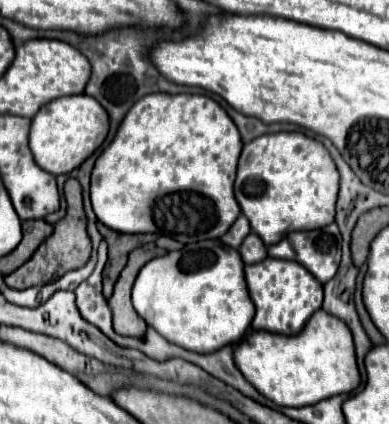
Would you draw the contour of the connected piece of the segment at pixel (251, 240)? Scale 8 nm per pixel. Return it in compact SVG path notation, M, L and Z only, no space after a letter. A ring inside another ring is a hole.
M248 234L240 246L240 256L244 264L256 264L258 260L264 260L268 256L266 250L268 250L266 244L256 234Z

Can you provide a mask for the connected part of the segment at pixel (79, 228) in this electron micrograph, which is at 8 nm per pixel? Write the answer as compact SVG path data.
M68 178L66 186L64 186L64 196L68 202L68 214L58 224L54 224L54 234L46 242L40 244L40 248L34 252L34 256L24 266L20 266L16 272L6 276L6 284L10 288L24 290L24 288L32 288L32 286L50 284L50 282L58 280L60 276L64 276L64 272L82 268L88 262L90 252L92 252L92 244L86 234L86 212L84 212L84 204L82 204L80 182L74 178Z

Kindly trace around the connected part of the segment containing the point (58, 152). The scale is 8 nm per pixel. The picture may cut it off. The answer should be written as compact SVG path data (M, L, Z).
M86 94L64 96L42 106L38 114L32 118L30 150L34 154L36 164L42 170L54 176L70 174L88 156L92 156L98 146L102 146L102 142L106 140L106 134L108 134L108 114L98 104L98 100Z

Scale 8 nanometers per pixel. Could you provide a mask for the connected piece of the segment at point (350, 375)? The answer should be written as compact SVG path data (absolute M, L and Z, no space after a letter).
M322 308L294 336L252 332L236 348L234 360L246 380L278 406L310 406L326 396L348 394L360 384L352 332L342 320Z

